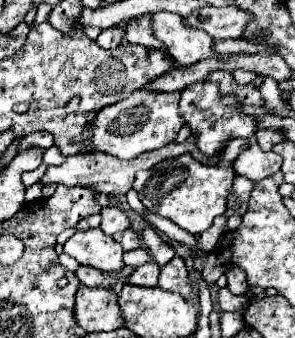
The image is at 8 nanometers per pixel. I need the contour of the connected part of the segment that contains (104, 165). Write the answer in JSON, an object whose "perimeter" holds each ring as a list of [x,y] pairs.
{"perimeter":[[[189,137],[185,139],[183,143],[171,143],[171,145],[165,145],[165,149],[155,149],[153,153],[143,153],[141,157],[135,157],[131,161],[121,161],[117,157],[109,157],[107,153],[79,153],[79,155],[73,155],[73,157],[65,157],[65,163],[59,165],[59,167],[47,167],[45,175],[41,177],[41,185],[67,185],[67,187],[73,187],[73,185],[81,185],[81,187],[91,187],[93,191],[97,193],[105,193],[105,195],[125,195],[131,185],[133,185],[133,179],[135,179],[135,173],[139,169],[151,169],[155,167],[157,163],[165,161],[165,159],[173,159],[173,157],[179,157],[183,153],[191,153],[195,159],[201,159],[201,151],[197,149],[197,143],[195,143],[195,137]]]}

